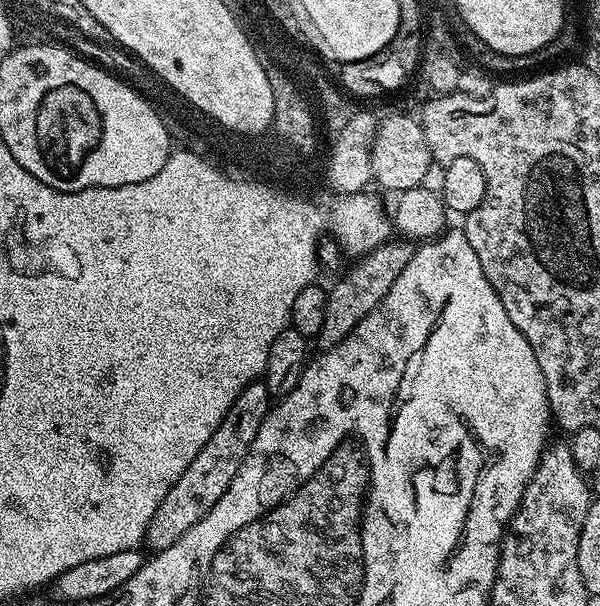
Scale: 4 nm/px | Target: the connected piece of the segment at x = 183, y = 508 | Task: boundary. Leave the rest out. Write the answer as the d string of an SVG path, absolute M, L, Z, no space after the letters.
M255 381L249 383L232 401L232 409L224 413L224 421L216 425L216 433L208 437L208 445L192 457L192 465L180 473L180 477L168 489L164 501L156 505L156 513L148 521L148 529L144 540L144 547L147 552L157 553L168 549L168 545L176 545L196 521L205 517L212 505L228 493L228 485L232 485L232 477L240 473L240 465L244 465L244 457L248 457L248 449L252 441L256 441L256 433L260 433L260 425L264 425L264 417L270 411L272 406L272 396L268 393L265 382Z

